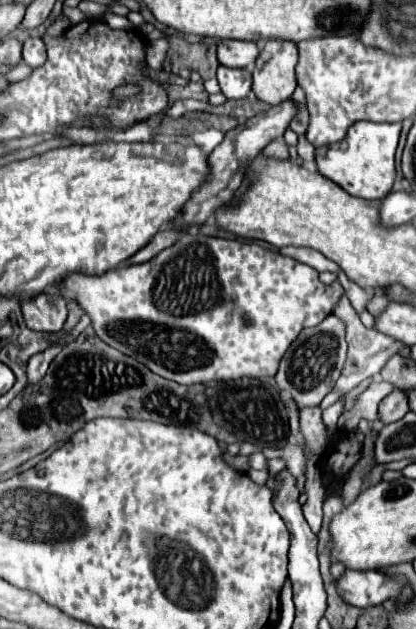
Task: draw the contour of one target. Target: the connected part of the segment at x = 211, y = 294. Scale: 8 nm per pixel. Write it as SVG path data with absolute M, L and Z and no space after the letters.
M181 233L179 241L175 241L175 245L163 249L159 255L155 255L151 261L147 263L137 263L137 265L121 265L113 271L107 271L103 275L87 275L87 273L71 273L67 275L59 285L57 291L69 299L69 301L77 301L79 307L89 315L95 335L105 341L107 345L111 345L113 349L119 349L121 353L127 353L129 357L135 357L139 363L147 365L153 373L157 373L159 377L171 379L175 383L181 385L195 385L195 383L209 383L209 381L235 381L241 377L253 377L253 379L261 379L261 377L273 377L279 369L279 361L285 355L285 351L289 349L289 345L295 341L295 337L299 335L299 331L303 327L315 327L319 325L327 315L333 313L335 305L339 303L341 295L343 295L343 287L335 281L331 285L323 285L319 281L319 273L291 257L283 257L275 251L263 249L255 243L241 243L241 241L231 241L231 239L217 239L217 237L207 237L201 233Z

